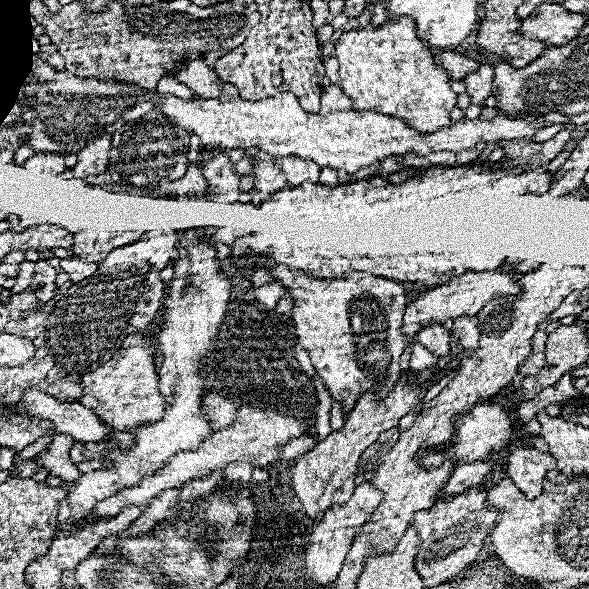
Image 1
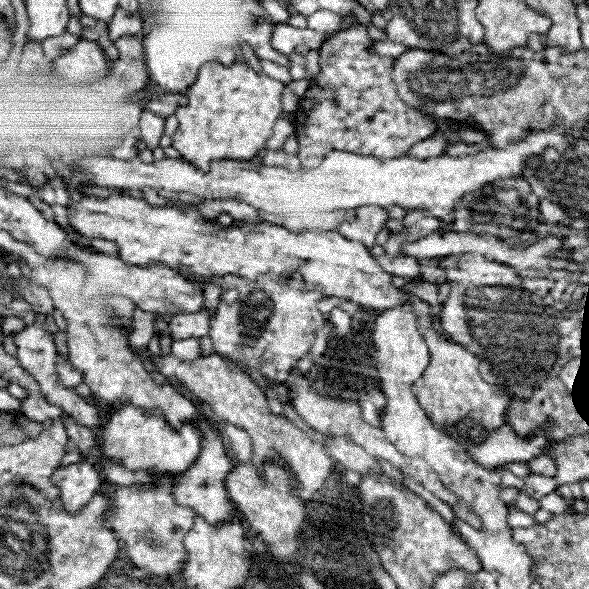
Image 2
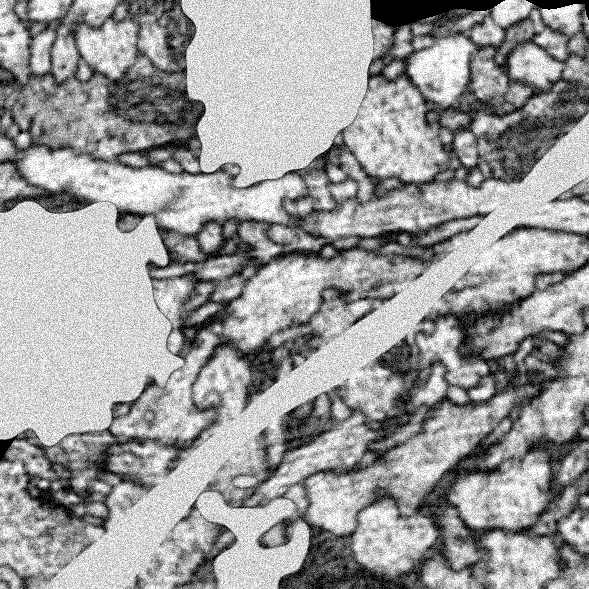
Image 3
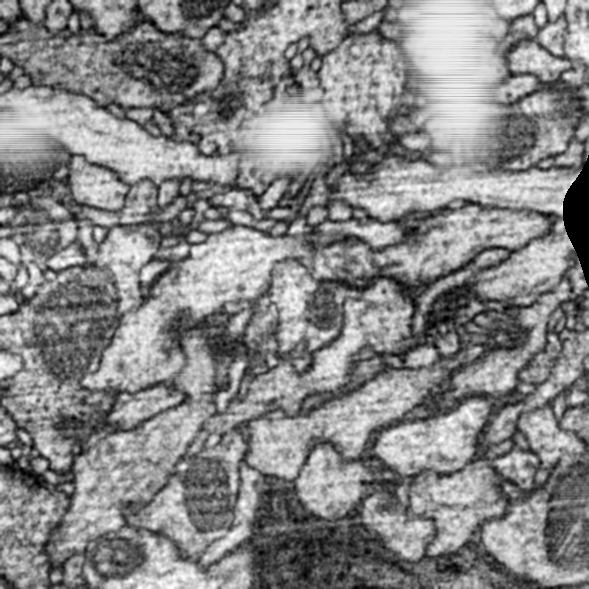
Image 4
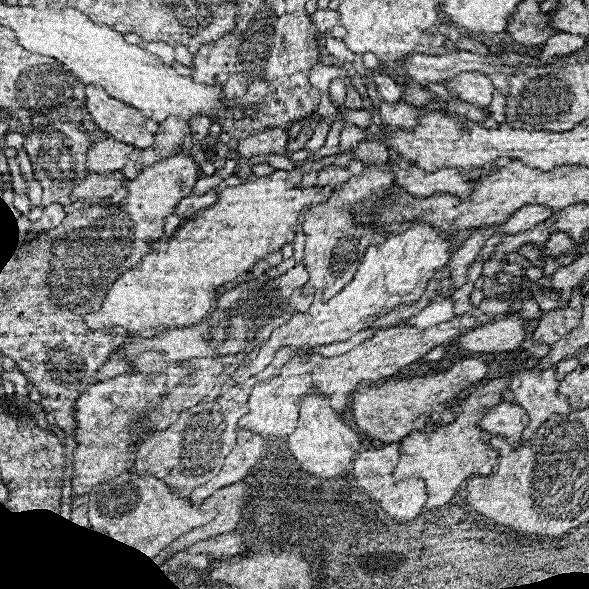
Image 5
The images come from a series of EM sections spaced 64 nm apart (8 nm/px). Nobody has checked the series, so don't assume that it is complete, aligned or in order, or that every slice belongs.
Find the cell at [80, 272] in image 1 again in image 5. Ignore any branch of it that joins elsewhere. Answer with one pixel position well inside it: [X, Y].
[95, 186]

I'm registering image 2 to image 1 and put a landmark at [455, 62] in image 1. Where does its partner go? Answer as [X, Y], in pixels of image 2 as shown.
[169, 107]

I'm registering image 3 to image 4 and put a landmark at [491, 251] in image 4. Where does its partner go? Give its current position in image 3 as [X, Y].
[547, 274]

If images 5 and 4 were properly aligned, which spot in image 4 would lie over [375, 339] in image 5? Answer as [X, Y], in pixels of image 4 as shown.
[384, 380]

